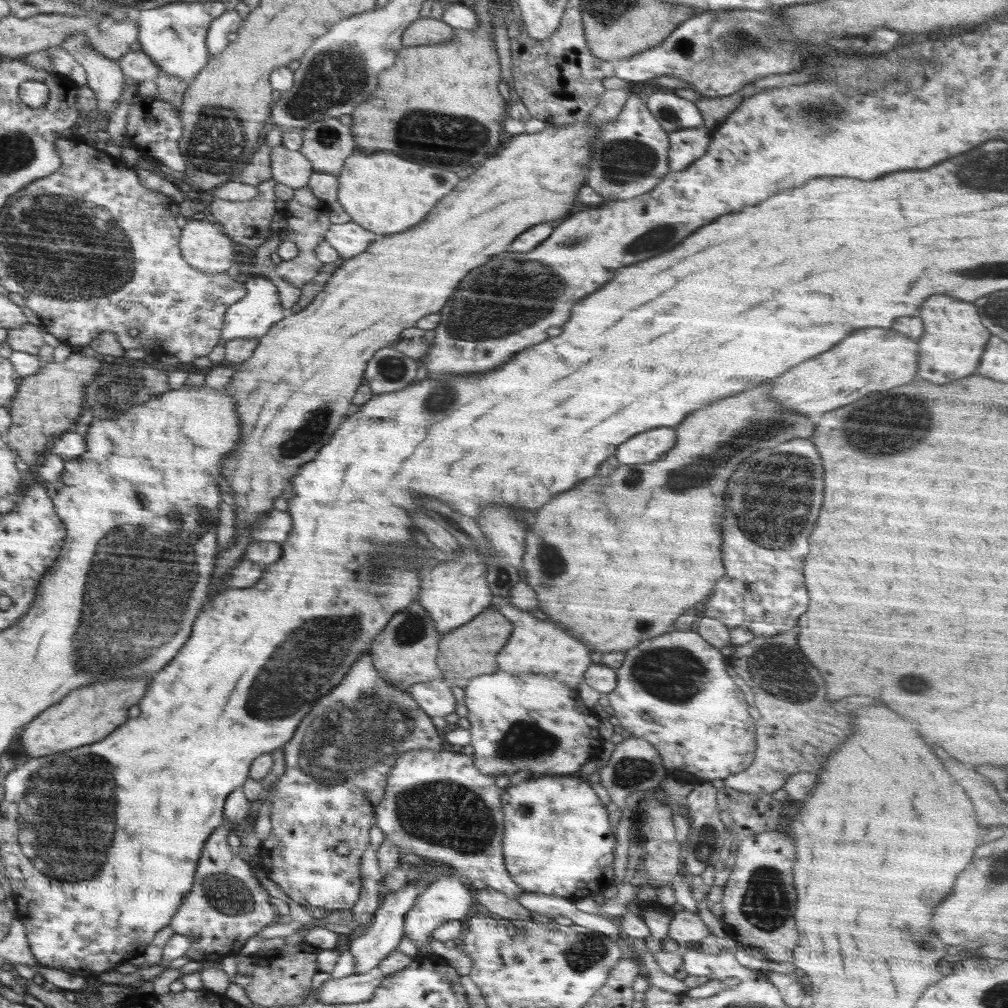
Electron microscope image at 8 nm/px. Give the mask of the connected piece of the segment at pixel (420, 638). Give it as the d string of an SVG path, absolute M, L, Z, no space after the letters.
M418 600L410 603L406 609L394 614L394 617L386 623L386 627L374 637L370 653L378 675L382 680L390 681L396 690L408 690L413 684L419 682L442 680L444 678L442 670L436 664L441 637L432 617Z

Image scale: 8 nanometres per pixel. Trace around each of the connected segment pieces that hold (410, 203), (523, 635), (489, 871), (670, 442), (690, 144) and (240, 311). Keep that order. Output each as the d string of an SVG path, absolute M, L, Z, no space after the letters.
M356 148L337 174L337 201L364 230L381 236L404 232L422 222L432 206L458 184L458 176L444 168L418 166L390 152L375 152L364 154Z
M491 596L491 608L503 614L513 626L512 634L506 646L496 655L498 670L508 672L508 674L522 674L522 672L532 672L532 674L542 674L554 680L560 680L564 686L576 688L582 682L584 670L590 666L590 654L588 650L574 638L570 638L564 630L540 622L528 612L518 612L518 608L511 602L507 602L500 596Z
M449 746L438 754L434 750L410 750L398 758L388 776L386 792L375 809L375 826L404 857L416 856L437 864L448 864L454 869L454 875L465 876L467 880L480 880L490 889L503 892L514 900L526 890L513 882L504 864L502 786L496 786L497 778L482 774L474 766L473 756L453 751Z
M658 427L635 434L623 442L618 446L615 458L621 465L649 464L662 459L674 444L676 431L673 427Z
M702 125L669 133L668 166L672 172L688 168L702 157L710 145L713 129Z
M251 276L244 283L246 294L242 300L238 300L226 309L224 322L222 323L221 338L225 341L233 339L256 338L260 339L270 331L277 322L284 319L286 310L280 304L278 289L273 282L264 276Z

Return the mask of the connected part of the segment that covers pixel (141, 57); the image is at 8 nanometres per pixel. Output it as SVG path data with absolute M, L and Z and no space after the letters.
M130 51L118 60L126 75L126 84L138 88L141 82L154 81L160 74L160 67L144 51Z

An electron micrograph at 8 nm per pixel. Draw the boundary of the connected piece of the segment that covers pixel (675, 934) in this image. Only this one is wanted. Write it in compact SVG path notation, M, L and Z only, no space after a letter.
M688 910L672 914L668 937L680 944L684 942L698 942L706 938L710 932L698 914Z

